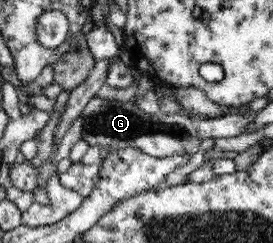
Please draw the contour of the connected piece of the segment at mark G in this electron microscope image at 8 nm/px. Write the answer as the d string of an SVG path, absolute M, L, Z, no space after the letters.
M93 95L82 114L79 114L79 117L69 127L56 154L52 155L51 161L56 164L57 169L57 163L70 155L72 147L79 140L85 140L89 147L98 146L100 149L115 150L133 147L159 158L180 154L189 154L191 158L199 151L201 145L201 137L199 137L196 126L188 116L180 114L167 116L160 112L145 114L131 101L106 100Z

